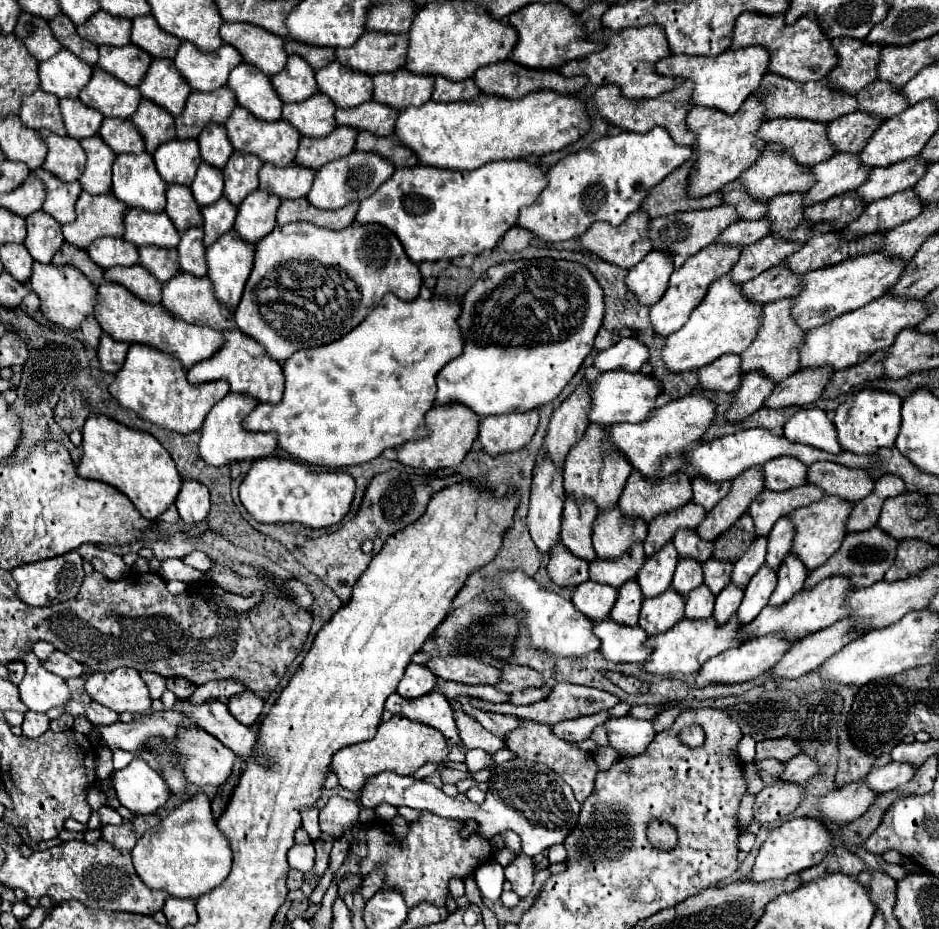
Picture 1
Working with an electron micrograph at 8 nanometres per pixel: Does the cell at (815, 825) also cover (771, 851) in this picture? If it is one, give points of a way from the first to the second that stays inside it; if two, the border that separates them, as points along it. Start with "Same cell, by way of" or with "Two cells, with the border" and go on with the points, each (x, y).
Same cell, by way of (805, 842)

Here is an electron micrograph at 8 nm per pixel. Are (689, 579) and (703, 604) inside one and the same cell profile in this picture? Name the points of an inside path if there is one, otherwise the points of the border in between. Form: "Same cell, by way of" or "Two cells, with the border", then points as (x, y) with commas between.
Two cells, with the border (685, 597), (688, 594), (690, 594), (692, 590), (695, 590), (697, 587), (700, 587), (704, 582)

